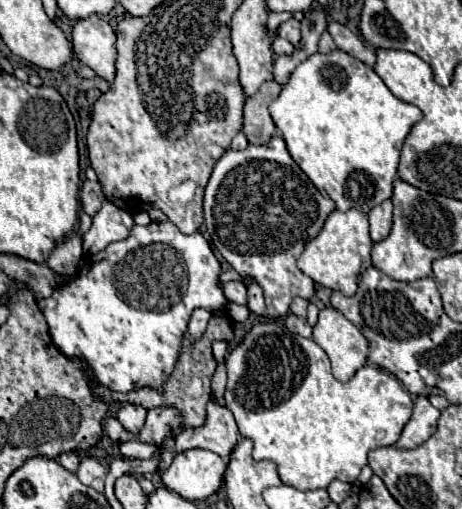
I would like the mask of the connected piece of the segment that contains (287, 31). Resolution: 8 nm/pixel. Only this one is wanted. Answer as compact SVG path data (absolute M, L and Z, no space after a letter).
M289 19L289 21L281 23L281 27L277 29L277 35L285 37L293 45L297 45L301 41L301 23L297 19Z

